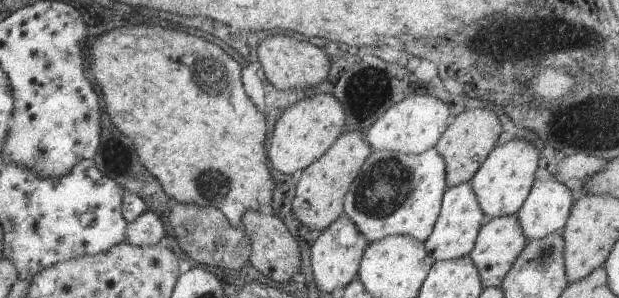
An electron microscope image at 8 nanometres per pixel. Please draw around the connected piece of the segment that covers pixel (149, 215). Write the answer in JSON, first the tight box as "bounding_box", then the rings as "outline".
{"bounding_box":[128,211,169,246],"outline":[[[146,211],[128,225],[128,243],[134,246],[154,246],[169,241],[169,228],[156,212]]]}

